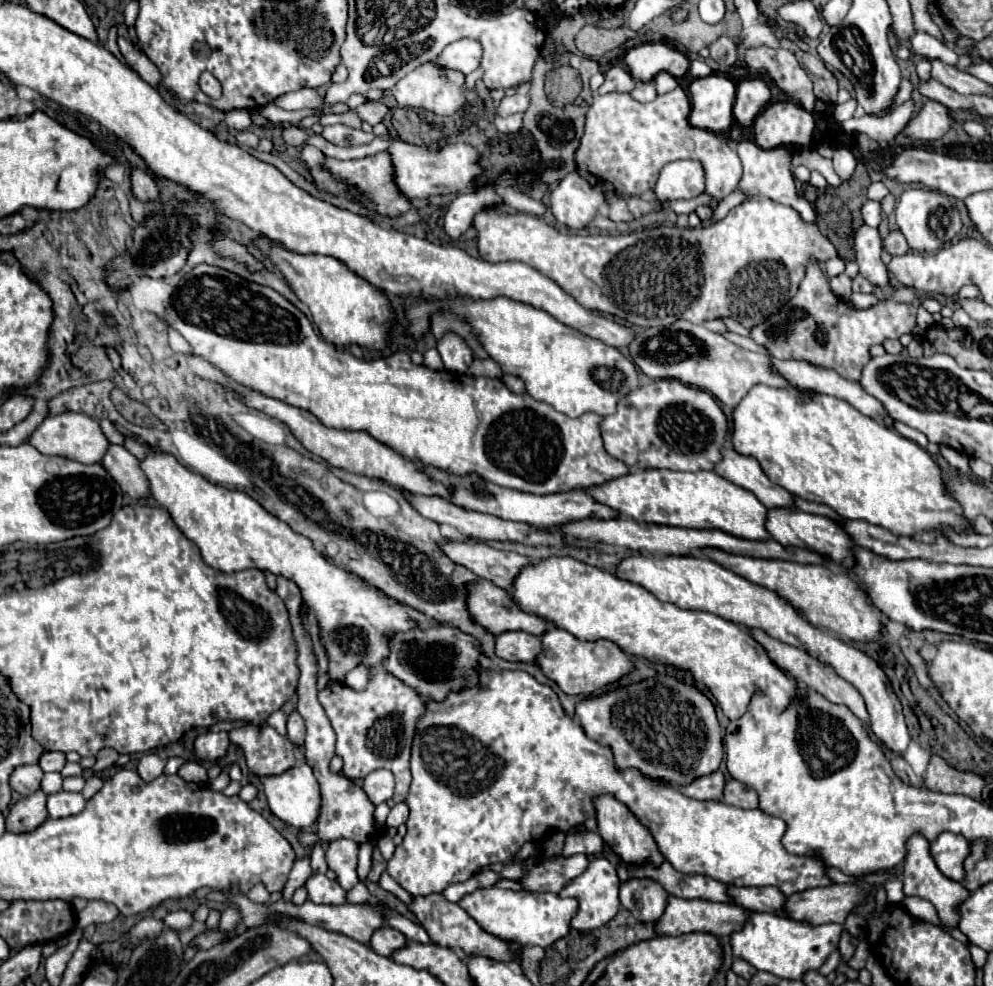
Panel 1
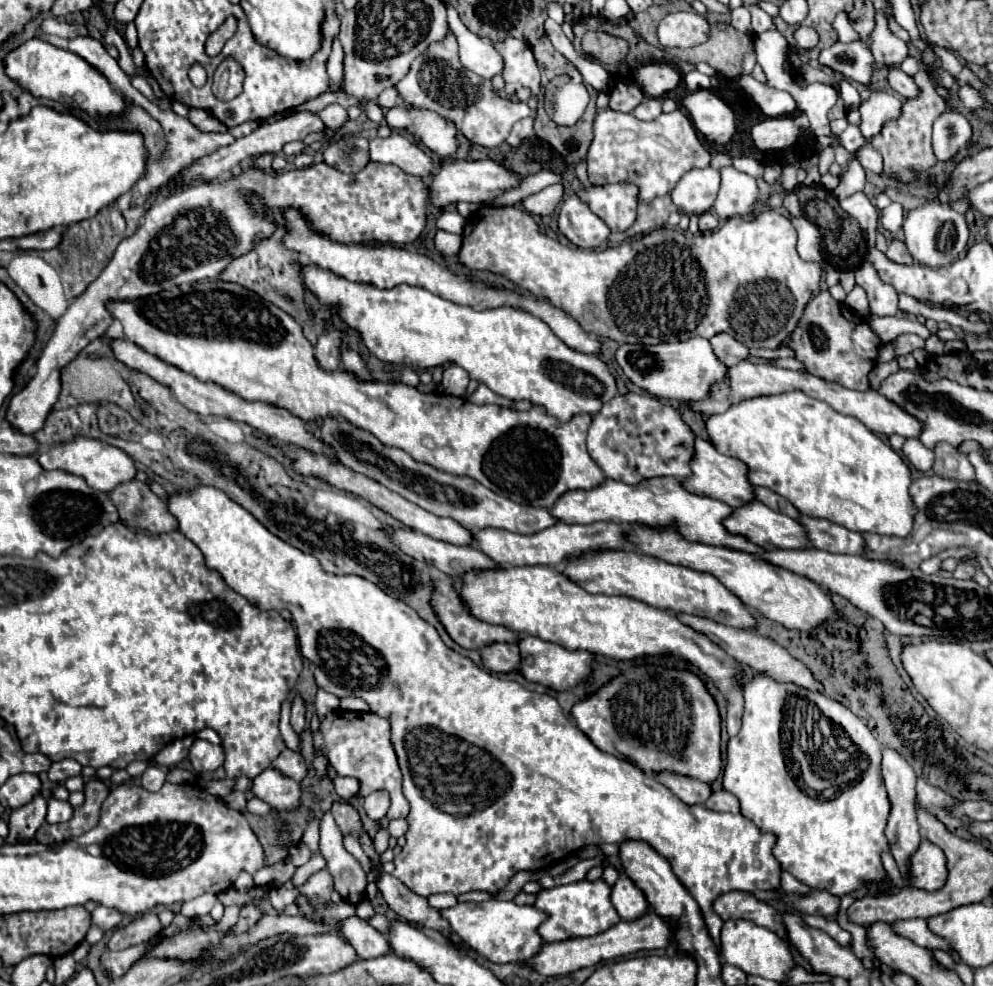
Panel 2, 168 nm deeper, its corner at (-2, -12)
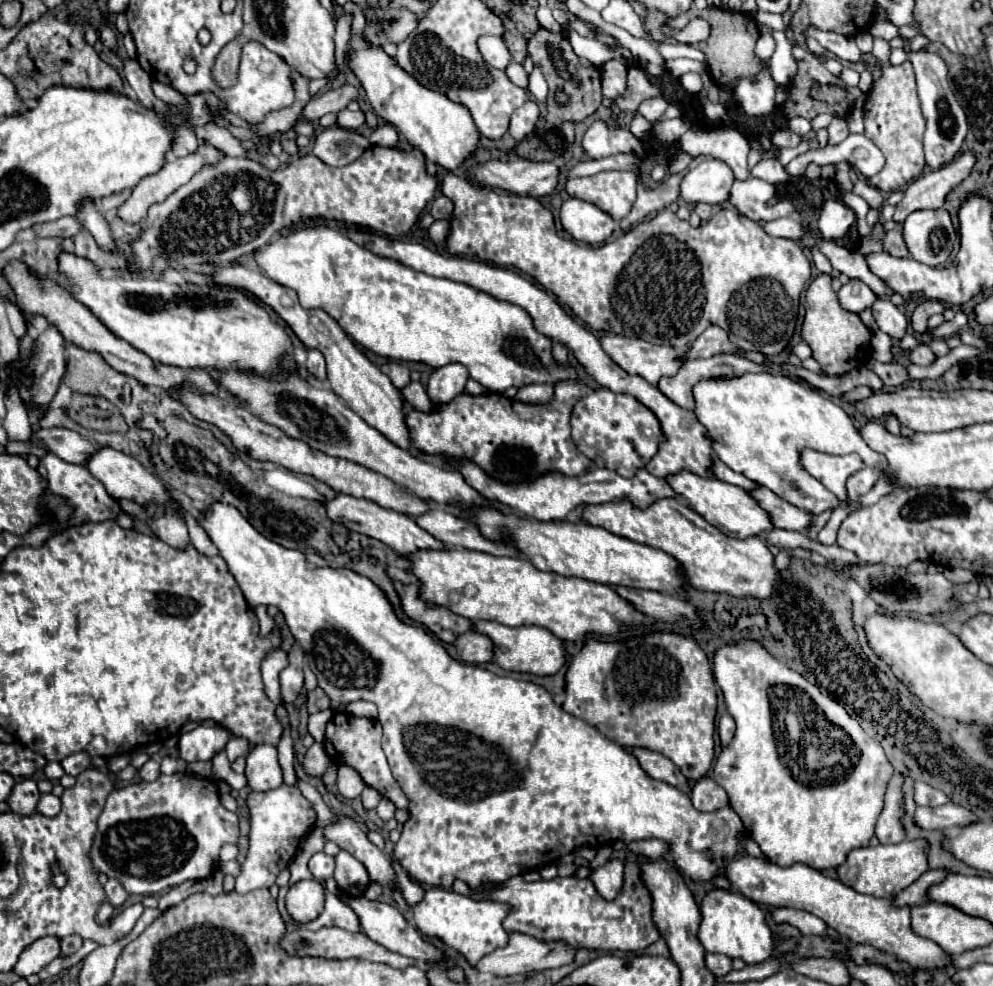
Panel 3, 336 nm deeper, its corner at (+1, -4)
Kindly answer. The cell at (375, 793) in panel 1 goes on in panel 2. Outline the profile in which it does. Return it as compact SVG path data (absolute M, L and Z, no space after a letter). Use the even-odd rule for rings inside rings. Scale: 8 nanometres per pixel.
M373 791L371 795L365 797L365 811L371 819L379 821L381 817L385 817L385 813L389 811L391 805L391 797L387 795L387 791Z

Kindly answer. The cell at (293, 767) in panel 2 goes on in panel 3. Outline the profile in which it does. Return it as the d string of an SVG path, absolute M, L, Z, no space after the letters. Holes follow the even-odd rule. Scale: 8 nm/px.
M314 743L310 749L308 749L308 753L306 753L306 759L304 759L304 771L308 773L308 775L312 775L312 777L322 777L328 769L330 769L330 765L334 763L332 761L332 757L324 751L324 745L320 747L322 743Z

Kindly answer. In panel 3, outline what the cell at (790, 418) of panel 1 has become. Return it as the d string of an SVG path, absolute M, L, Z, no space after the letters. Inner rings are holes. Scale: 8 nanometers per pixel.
M744 373L732 379L702 379L694 385L692 395L696 401L696 419L706 427L706 437L720 461L798 509L818 515L846 505L800 467L798 455L806 447L830 455L858 453L862 457L866 469L852 475L846 483L850 501L868 493L886 469L886 459L864 443L852 419L830 397L786 375Z

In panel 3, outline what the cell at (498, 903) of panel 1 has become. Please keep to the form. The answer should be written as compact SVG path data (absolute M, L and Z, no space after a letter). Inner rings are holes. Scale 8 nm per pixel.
M428 887L424 899L410 909L412 923L420 935L440 939L444 945L460 951L470 965L508 943L508 933L502 929L502 919L508 915L508 911L510 907L506 903L474 901L466 895L440 887Z

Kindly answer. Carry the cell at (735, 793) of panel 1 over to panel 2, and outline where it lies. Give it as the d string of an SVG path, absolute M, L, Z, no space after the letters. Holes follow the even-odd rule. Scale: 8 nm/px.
M721 789L721 791L715 791L707 803L705 803L707 809L711 811L729 811L729 813L739 813L739 799L735 795L731 795L729 791Z

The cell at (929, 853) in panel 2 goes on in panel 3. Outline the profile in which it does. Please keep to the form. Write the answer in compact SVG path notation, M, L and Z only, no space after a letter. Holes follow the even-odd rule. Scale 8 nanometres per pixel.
M902 841L896 845L876 845L876 847L862 847L852 849L848 853L846 863L836 867L838 879L852 887L858 893L874 895L874 897L894 897L900 891L904 891L908 885L912 885L924 871L928 871L926 861L926 841Z

